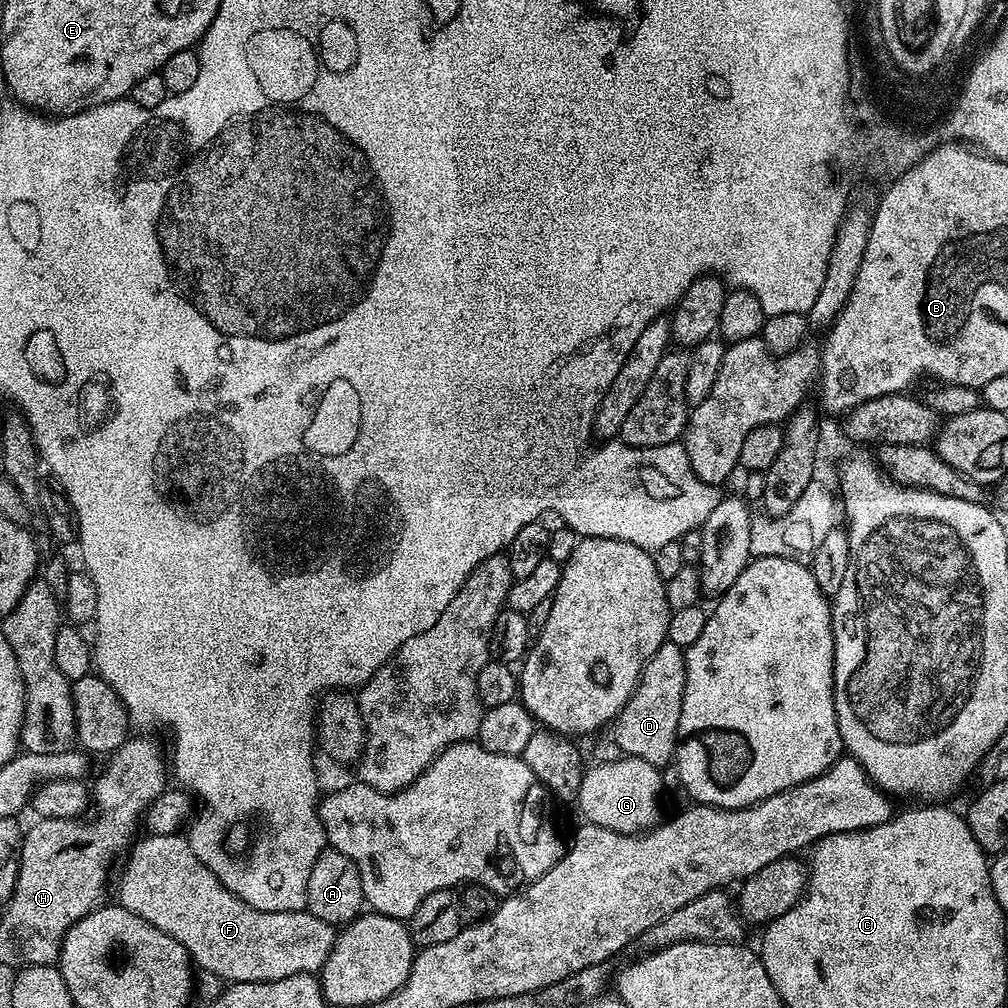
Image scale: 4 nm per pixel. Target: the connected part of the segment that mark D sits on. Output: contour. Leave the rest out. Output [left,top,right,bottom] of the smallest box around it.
[614,642,686,770]

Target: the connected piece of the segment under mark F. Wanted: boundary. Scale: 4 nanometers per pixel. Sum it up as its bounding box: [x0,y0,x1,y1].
[114,835,337,984]

